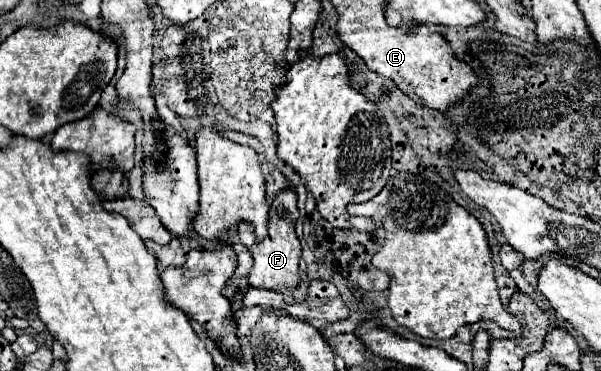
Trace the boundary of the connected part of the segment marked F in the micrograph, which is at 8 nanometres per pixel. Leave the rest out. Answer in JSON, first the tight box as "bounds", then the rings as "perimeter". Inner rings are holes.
{"bounds":[238,190,300,290],"perimeter":[[[284,190],[280,192],[272,206],[270,206],[270,218],[268,218],[268,234],[262,242],[256,242],[252,236],[252,228],[248,224],[242,224],[238,228],[238,238],[240,242],[250,250],[254,258],[252,272],[248,276],[250,286],[254,288],[264,288],[264,290],[280,290],[282,286],[288,290],[294,290],[300,282],[298,278],[298,258],[300,258],[300,242],[294,232],[294,224],[298,220],[298,208],[296,208],[296,192],[294,190]]]}

